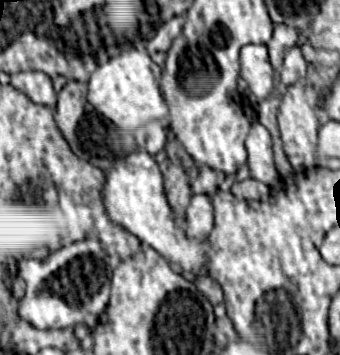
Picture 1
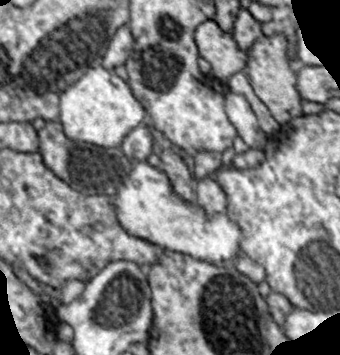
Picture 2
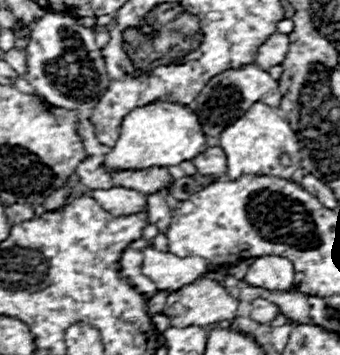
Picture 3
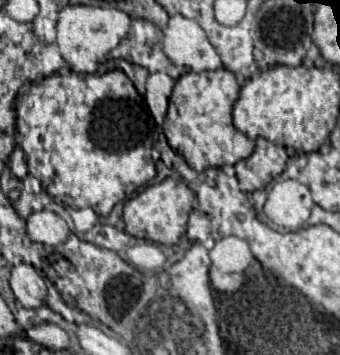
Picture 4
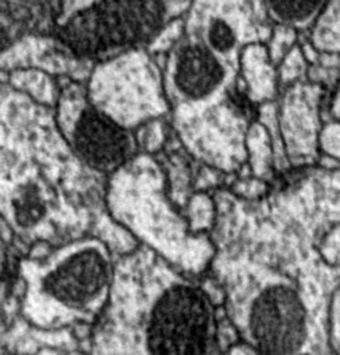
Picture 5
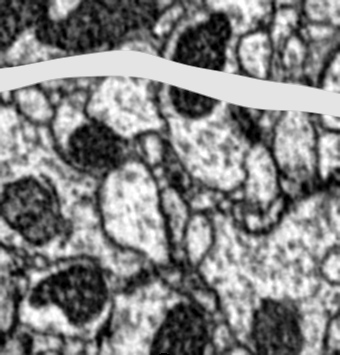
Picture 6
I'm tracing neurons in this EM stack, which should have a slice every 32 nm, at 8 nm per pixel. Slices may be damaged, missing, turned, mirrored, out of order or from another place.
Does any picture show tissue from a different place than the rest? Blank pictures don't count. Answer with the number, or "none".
4

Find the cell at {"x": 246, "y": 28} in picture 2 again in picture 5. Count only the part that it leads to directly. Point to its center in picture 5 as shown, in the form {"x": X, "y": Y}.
{"x": 294, "y": 67}

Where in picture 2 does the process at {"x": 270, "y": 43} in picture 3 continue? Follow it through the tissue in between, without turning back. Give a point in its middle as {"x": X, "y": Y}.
{"x": 21, "y": 136}

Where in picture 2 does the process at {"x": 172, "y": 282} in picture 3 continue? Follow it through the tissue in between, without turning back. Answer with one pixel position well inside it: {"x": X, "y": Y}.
{"x": 237, "y": 105}

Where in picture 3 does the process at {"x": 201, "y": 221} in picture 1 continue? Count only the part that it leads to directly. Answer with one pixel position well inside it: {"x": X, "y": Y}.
{"x": 118, "y": 202}

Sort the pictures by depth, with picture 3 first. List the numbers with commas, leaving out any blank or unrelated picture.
3, 6, 1, 5, 2

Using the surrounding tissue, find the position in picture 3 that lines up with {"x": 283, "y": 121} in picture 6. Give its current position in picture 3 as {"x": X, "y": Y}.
{"x": 225, "y": 298}

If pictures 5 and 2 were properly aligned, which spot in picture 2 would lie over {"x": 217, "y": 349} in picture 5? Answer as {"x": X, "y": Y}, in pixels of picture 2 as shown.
{"x": 274, "y": 322}

